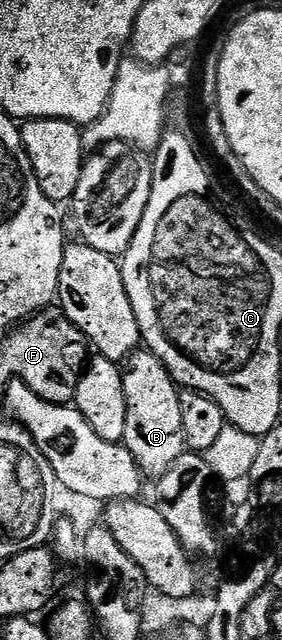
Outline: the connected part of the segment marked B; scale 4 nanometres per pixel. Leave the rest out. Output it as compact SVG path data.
M151 351L134 352L127 361L127 367L123 372L123 390L127 402L127 426L123 443L146 477L159 478L187 452L183 438L183 417L179 411L179 385L173 381L167 366L163 366L163 362L159 362L159 358L155 358Z

